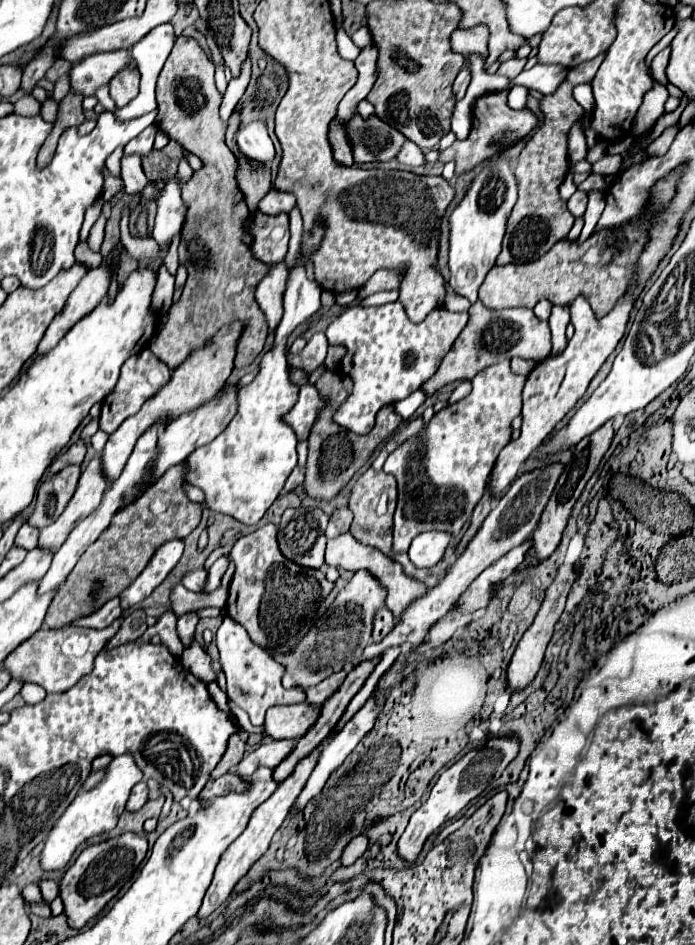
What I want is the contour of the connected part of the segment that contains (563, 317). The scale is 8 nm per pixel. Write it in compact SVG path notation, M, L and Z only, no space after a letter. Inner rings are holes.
M553 307L553 313L549 317L549 327L551 327L551 355L559 355L567 347L567 337L565 337L565 327L569 323L569 309L567 307Z

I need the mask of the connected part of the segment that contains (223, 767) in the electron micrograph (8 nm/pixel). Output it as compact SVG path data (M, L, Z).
M231 735L229 743L227 743L227 751L225 751L223 759L217 763L217 767L215 767L215 771L211 775L221 777L223 773L227 773L233 765L237 765L243 759L243 753L245 753L245 743L241 741L239 735Z

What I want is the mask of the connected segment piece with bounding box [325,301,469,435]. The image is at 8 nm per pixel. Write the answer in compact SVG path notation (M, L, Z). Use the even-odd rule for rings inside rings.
M399 301L379 307L347 307L325 331L331 345L347 347L347 355L341 359L339 367L355 383L353 393L337 409L333 421L359 435L369 433L383 405L409 397L437 373L439 363L467 325L467 317L467 313L451 313L439 307L417 325L409 321Z

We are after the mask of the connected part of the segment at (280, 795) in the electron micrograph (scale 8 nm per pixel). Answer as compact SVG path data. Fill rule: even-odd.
M325 739L325 741L323 741L323 743L321 743L311 755L307 755L305 759L301 759L299 765L295 767L293 775L291 775L287 781L283 781L283 783L275 789L275 793L271 795L271 799L267 799L265 803L261 803L261 805L255 809L255 813L253 813L253 817L251 817L247 829L245 829L245 831L243 831L243 833L231 843L231 847L223 853L219 865L217 865L217 871L215 871L213 883L209 885L207 895L205 895L205 899L203 899L203 905L201 905L199 913L195 915L197 919L205 919L205 917L209 917L209 915L211 915L211 913L213 913L223 901L227 901L227 897L231 895L231 891L233 891L233 887L237 885L237 881L239 881L243 875L247 875L247 871L251 869L251 865L253 865L253 863L255 863L255 861L267 851L267 847L269 847L269 843L271 843L271 837L275 835L275 831L281 827L281 823L283 823L285 817L289 815L293 801L295 801L297 795L301 793L301 789L303 789L307 777L311 775L315 763L317 763L317 759L319 759L319 753L321 753L321 749L323 749L323 745L325 745L327 741L329 741L329 739Z

